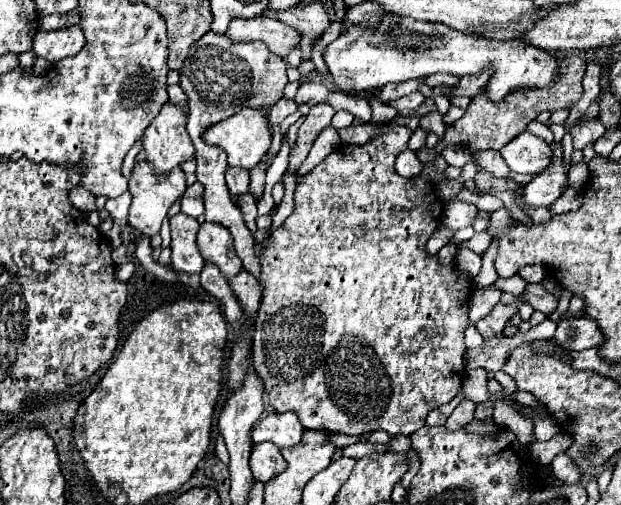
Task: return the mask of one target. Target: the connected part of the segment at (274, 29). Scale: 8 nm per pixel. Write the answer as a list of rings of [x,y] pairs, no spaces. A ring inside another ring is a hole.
[[[252,17],[230,21],[224,37],[230,41],[264,41],[276,55],[286,57],[294,45],[300,43],[300,33],[272,17]]]

